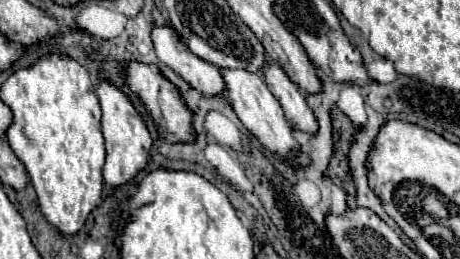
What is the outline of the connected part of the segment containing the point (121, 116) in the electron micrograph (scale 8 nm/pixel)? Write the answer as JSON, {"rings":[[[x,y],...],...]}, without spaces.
{"rings":[[[99,79],[97,83],[97,97],[101,103],[101,131],[105,139],[105,167],[103,167],[103,177],[105,177],[105,187],[111,191],[113,187],[121,183],[129,183],[139,169],[145,169],[147,159],[149,159],[149,149],[151,149],[151,135],[133,107],[131,99],[111,81]]]}

